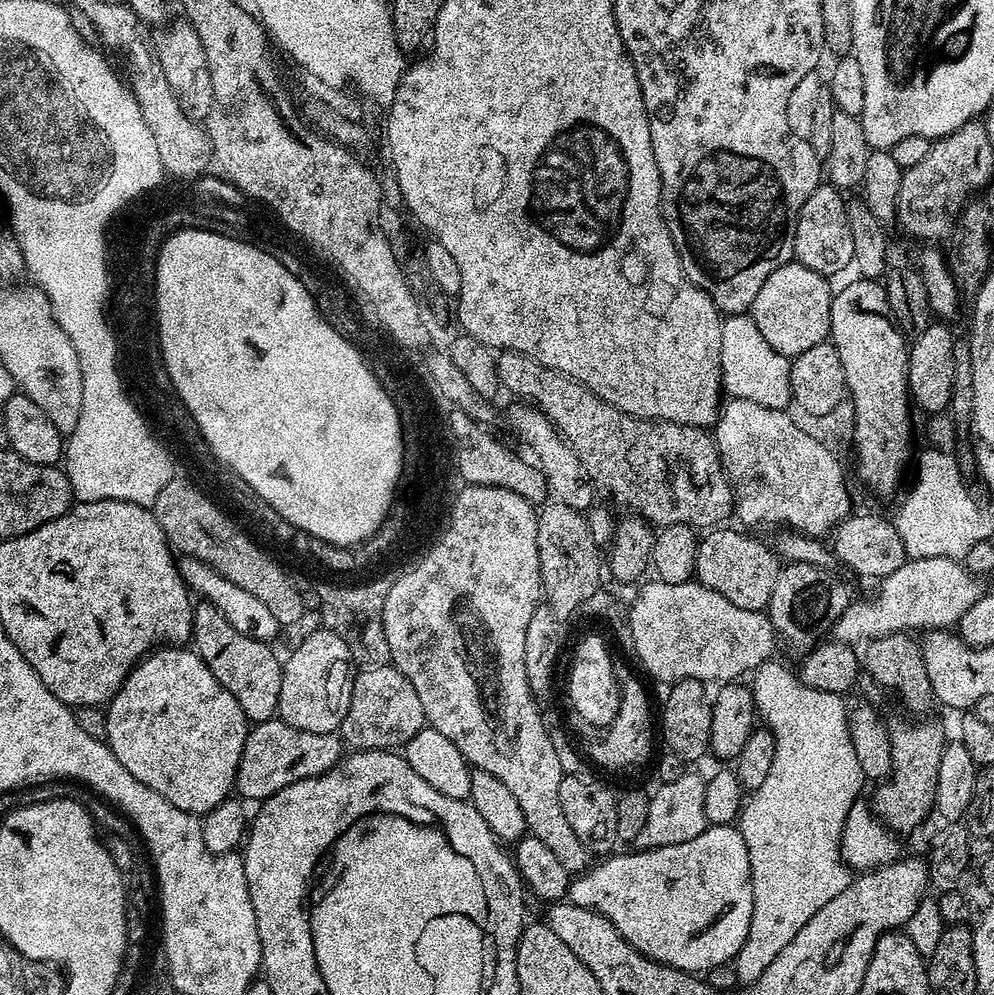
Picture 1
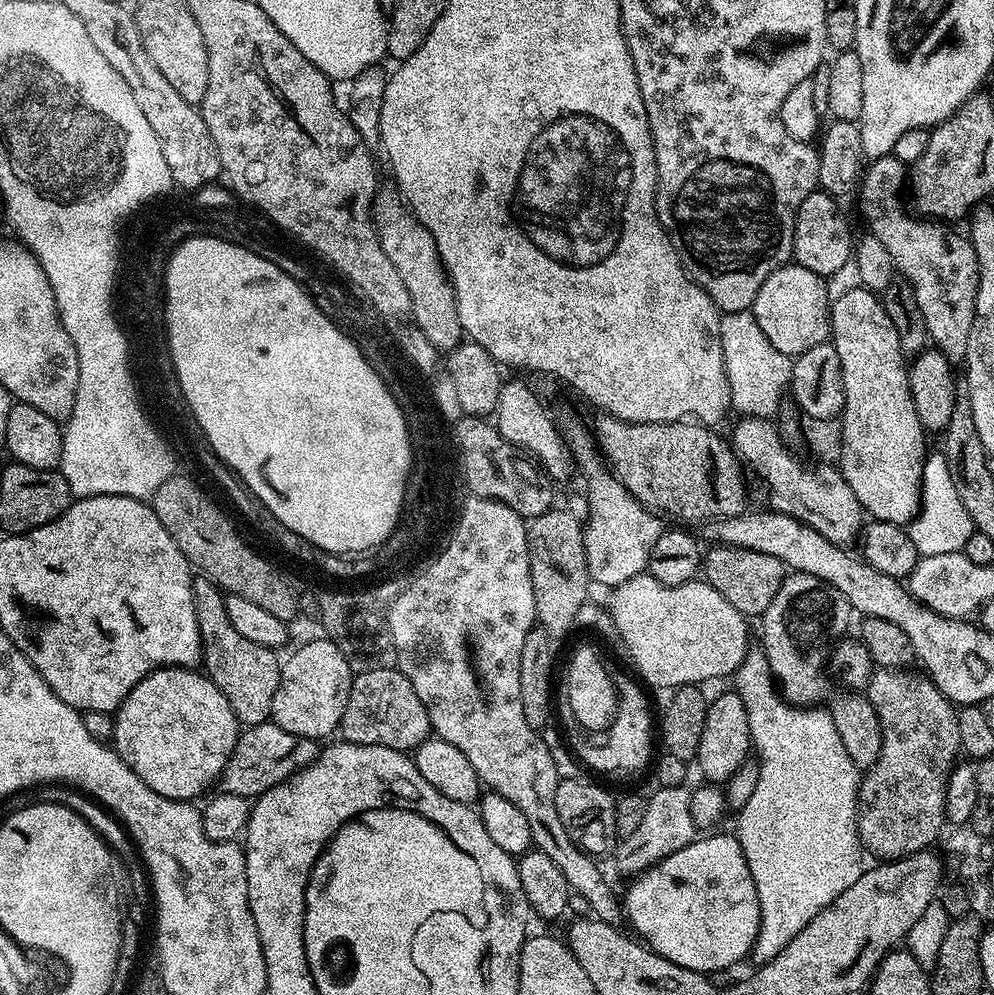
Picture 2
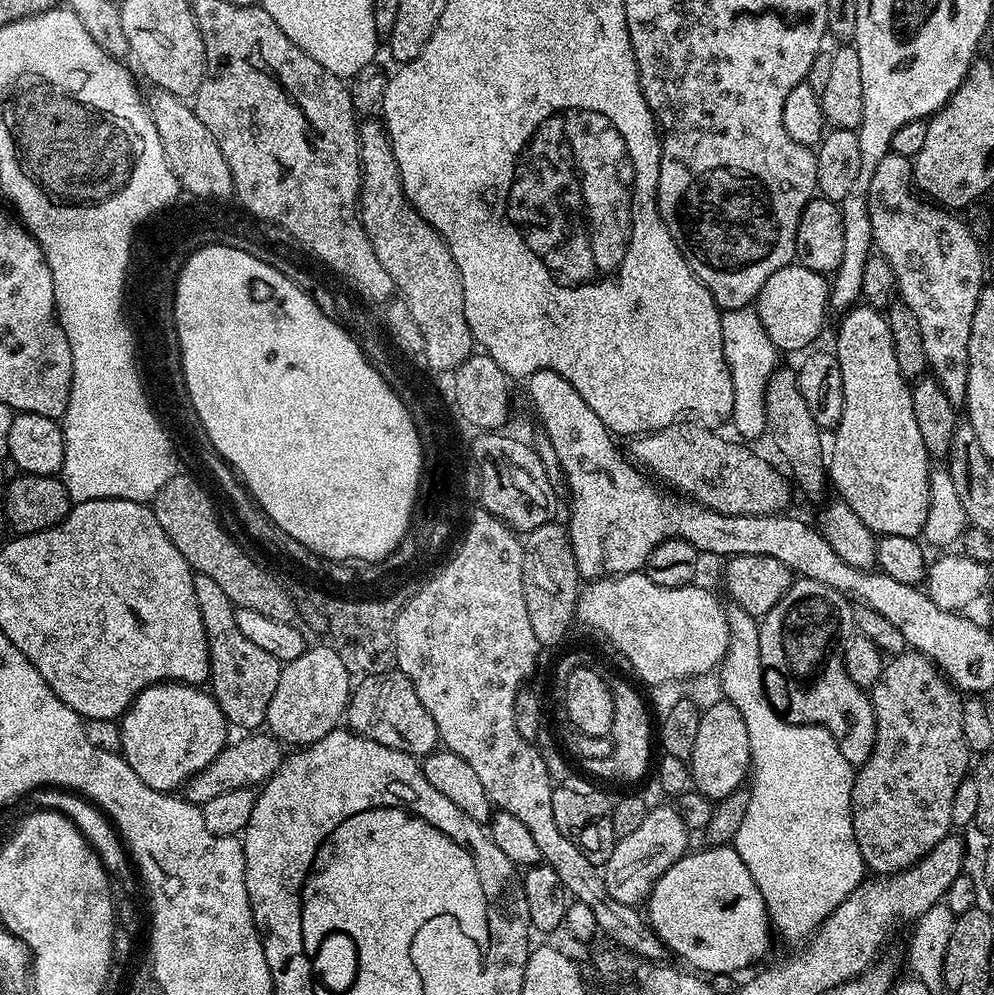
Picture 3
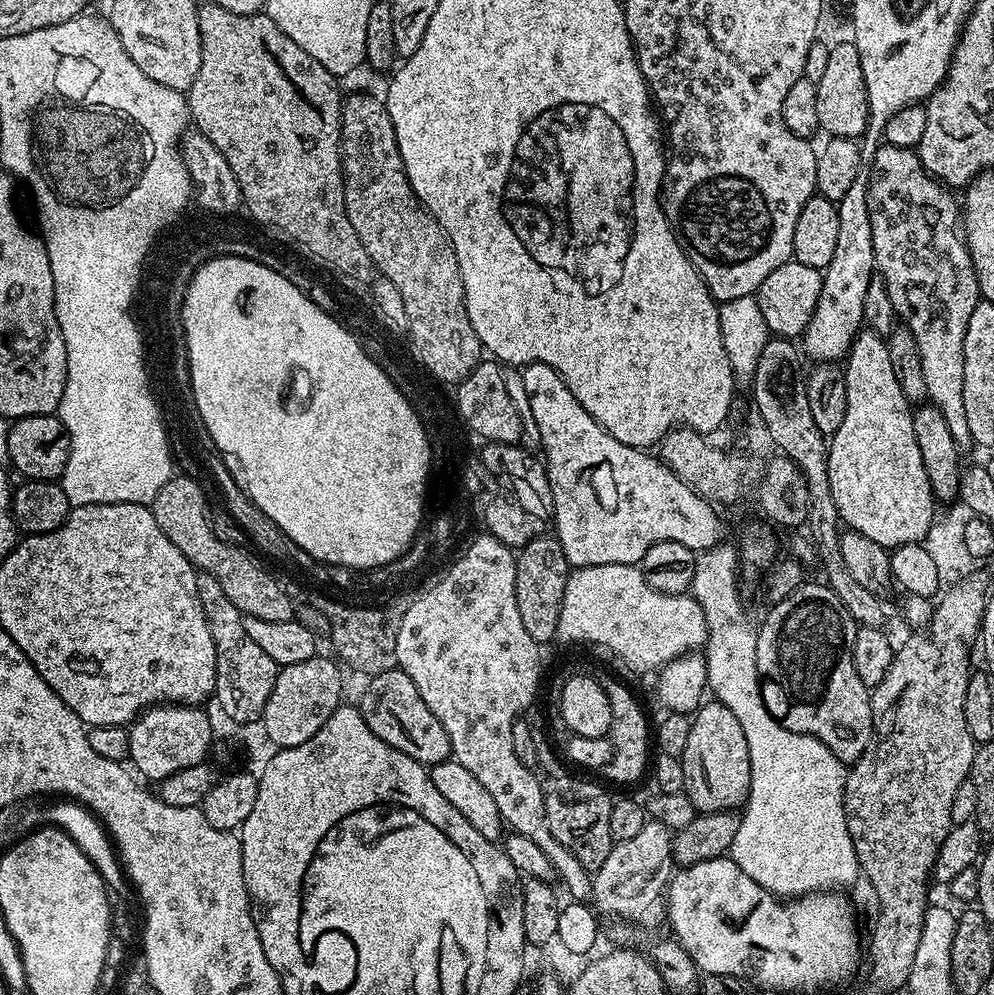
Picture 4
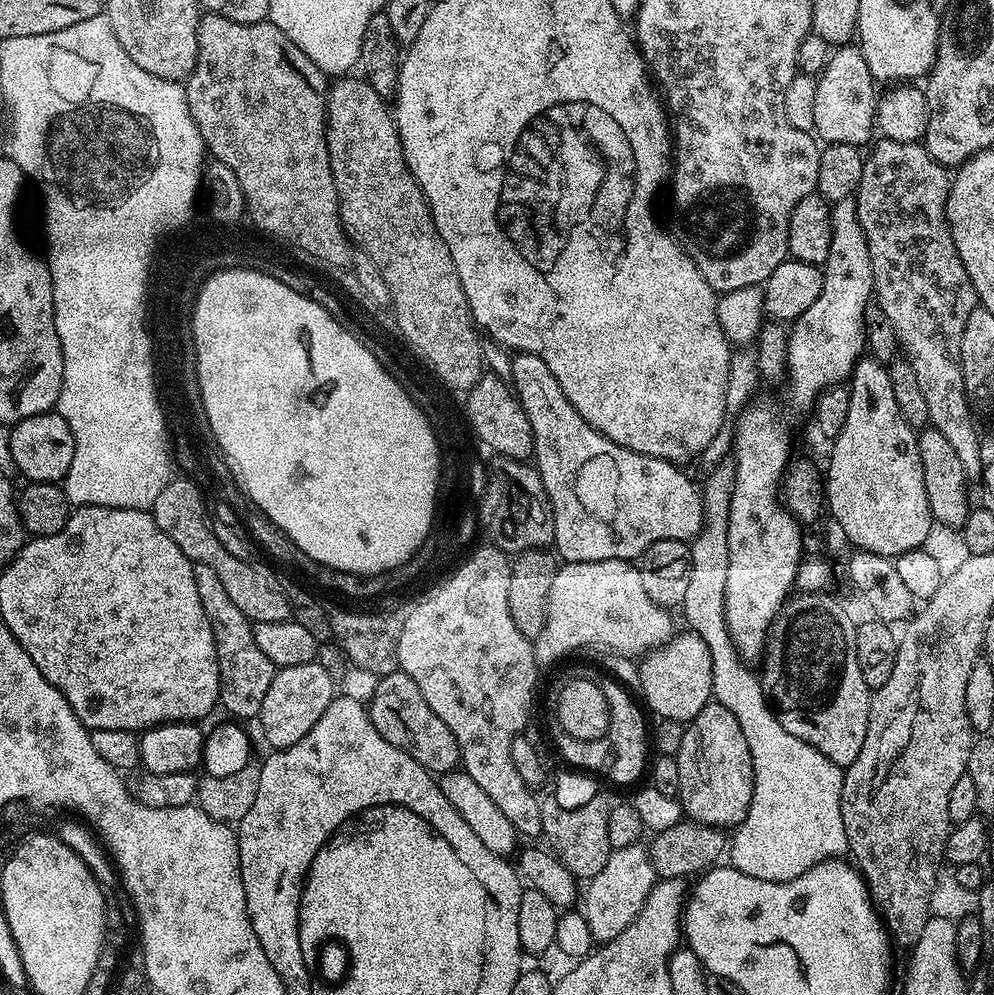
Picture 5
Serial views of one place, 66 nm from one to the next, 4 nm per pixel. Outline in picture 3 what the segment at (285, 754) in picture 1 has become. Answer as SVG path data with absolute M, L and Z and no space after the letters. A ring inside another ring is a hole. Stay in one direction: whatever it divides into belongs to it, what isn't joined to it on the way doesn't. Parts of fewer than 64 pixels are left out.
M260 734L241 735L244 737L237 744L232 742L224 747L214 758L214 762L210 762L210 766L198 770L198 774L184 781L182 785L184 799L203 806L206 802L210 802L210 798L218 798L218 794L226 794L233 788L255 789L269 780L280 769L282 744L271 734L256 735Z

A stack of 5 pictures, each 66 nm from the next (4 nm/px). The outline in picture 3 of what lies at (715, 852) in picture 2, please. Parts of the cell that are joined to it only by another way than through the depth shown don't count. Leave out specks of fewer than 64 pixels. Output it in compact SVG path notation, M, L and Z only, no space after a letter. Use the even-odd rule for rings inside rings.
M704 846L701 852L689 851L681 860L673 862L670 870L662 874L662 878L658 878L658 882L648 893L646 907L646 919L652 931L664 943L665 949L671 955L673 952L674 955L681 956L685 960L683 963L697 973L736 974L739 973L739 968L750 967L768 952L770 917L762 894L754 878L750 878L750 870L746 870L735 847Z

